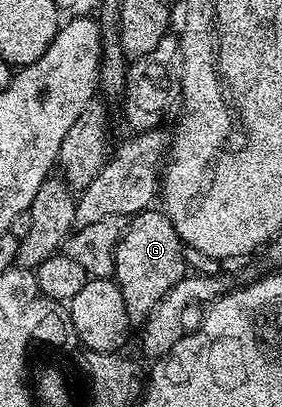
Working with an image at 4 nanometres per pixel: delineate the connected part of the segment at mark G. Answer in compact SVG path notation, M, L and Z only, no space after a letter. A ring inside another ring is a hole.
M147 209L127 222L114 253L113 280L124 297L124 309L131 324L145 323L156 305L182 279L187 278L186 251L165 210Z

